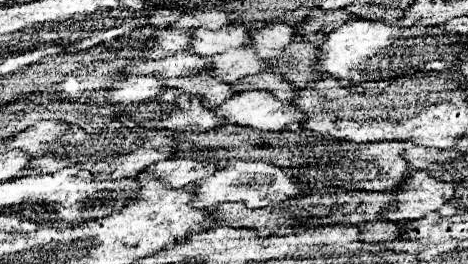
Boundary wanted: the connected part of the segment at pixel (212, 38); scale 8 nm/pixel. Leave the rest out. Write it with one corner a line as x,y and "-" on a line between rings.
228,25
220,29
196,29
192,35
192,53
218,55
228,49
246,47
250,41
250,29
246,25

